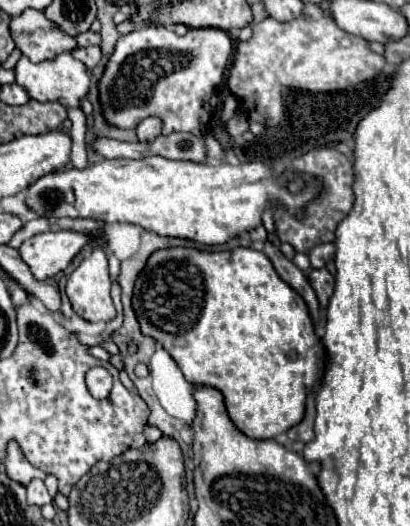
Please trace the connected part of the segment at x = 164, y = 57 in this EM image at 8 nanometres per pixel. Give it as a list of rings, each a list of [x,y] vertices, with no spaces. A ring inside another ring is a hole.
[[[143,25],[129,35],[123,35],[117,41],[115,53],[107,63],[107,69],[99,85],[101,105],[107,121],[115,127],[131,129],[143,119],[155,115],[163,119],[163,135],[171,135],[175,131],[203,135],[211,117],[211,109],[205,105],[205,97],[209,99],[213,91],[223,83],[223,75],[231,55],[233,55],[231,35],[227,31],[213,27],[189,29],[185,37],[179,37],[161,25]]]

